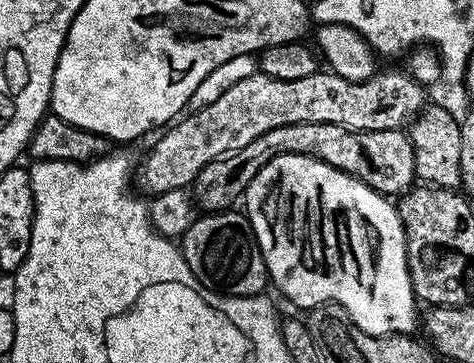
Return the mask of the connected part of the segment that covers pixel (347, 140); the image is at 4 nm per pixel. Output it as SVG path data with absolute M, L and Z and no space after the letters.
M301 122L289 126L277 126L261 138L253 138L249 146L209 162L197 174L193 185L195 203L204 213L225 212L232 207L235 199L242 197L253 178L257 178L264 166L274 156L285 154L301 154L312 156L315 160L325 162L345 174L355 176L365 182L374 192L388 198L398 198L413 187L417 177L415 159L413 158L413 142L403 128L393 130L365 130L354 132L342 128L339 124L325 122Z

